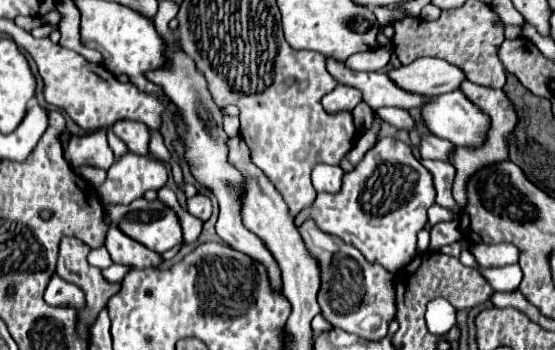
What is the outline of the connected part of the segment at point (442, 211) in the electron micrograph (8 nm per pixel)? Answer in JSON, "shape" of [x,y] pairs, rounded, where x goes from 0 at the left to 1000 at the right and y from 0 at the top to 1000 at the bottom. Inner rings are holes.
{"shape":[[[778,583],[775,600],[771,600],[771,640],[782,646],[782,640],[789,640],[789,634],[804,634],[804,629],[818,629],[818,611],[814,611],[811,600],[789,589],[789,583]]]}

